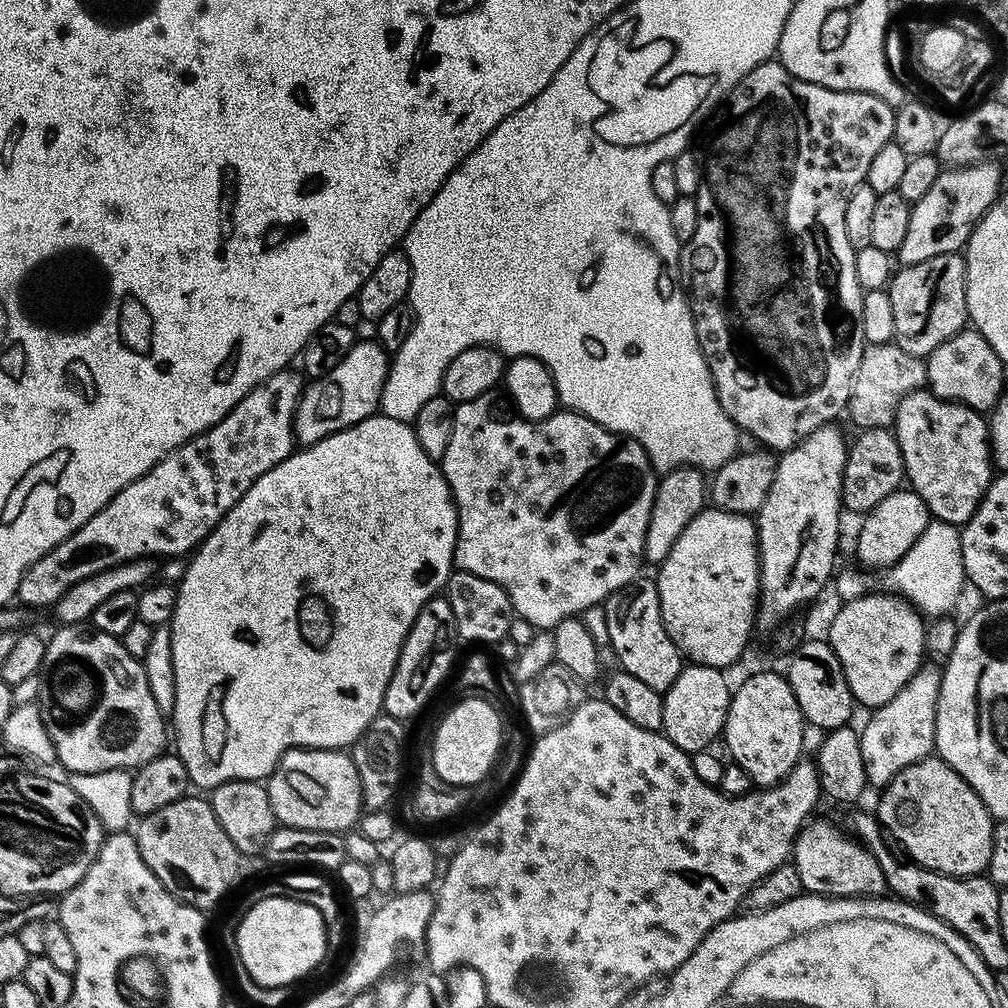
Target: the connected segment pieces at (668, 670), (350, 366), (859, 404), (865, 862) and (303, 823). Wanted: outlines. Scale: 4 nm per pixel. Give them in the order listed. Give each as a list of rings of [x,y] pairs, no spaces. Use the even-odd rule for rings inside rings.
[[[637,578],[610,594],[604,604],[606,627],[610,629],[608,648],[616,655],[616,660],[623,671],[634,674],[634,678],[646,682],[650,690],[666,693],[674,686],[682,667],[680,651],[674,646],[666,626],[662,622],[660,599],[655,579]]]
[[[372,338],[357,339],[350,354],[346,354],[346,358],[342,358],[330,374],[317,380],[309,379],[305,383],[304,394],[300,397],[292,423],[295,439],[304,446],[316,444],[330,434],[362,422],[367,416],[377,415],[389,363],[390,356],[383,345]]]
[[[894,342],[868,344],[862,354],[862,362],[858,362],[858,370],[854,374],[847,415],[852,415],[857,429],[889,427],[896,419],[896,411],[902,398],[923,389],[927,378],[928,366],[921,357],[906,354],[906,350],[902,350]]]
[[[809,819],[796,835],[792,846],[791,863],[802,878],[805,893],[826,895],[829,898],[880,898],[885,895],[886,885],[882,866],[870,849],[853,838],[843,827],[835,828],[828,820]]]
[[[291,748],[285,752],[272,775],[267,777],[266,787],[270,806],[277,821],[283,827],[298,830],[322,830],[323,832],[347,833],[357,827],[362,815],[362,790],[358,770],[347,751],[334,748]]]

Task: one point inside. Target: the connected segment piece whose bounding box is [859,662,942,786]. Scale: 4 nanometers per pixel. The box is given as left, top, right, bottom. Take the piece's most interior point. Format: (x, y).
(903, 731)

